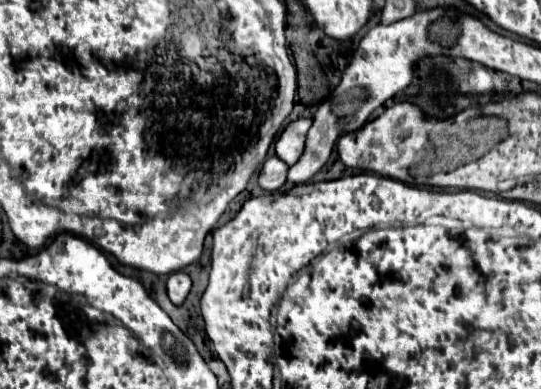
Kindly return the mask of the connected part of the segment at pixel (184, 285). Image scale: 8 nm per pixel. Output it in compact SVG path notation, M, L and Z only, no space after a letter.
M178 271L178 273L172 273L170 279L168 279L168 295L170 295L170 301L174 305L182 305L188 297L192 289L192 279L188 273L184 271Z

